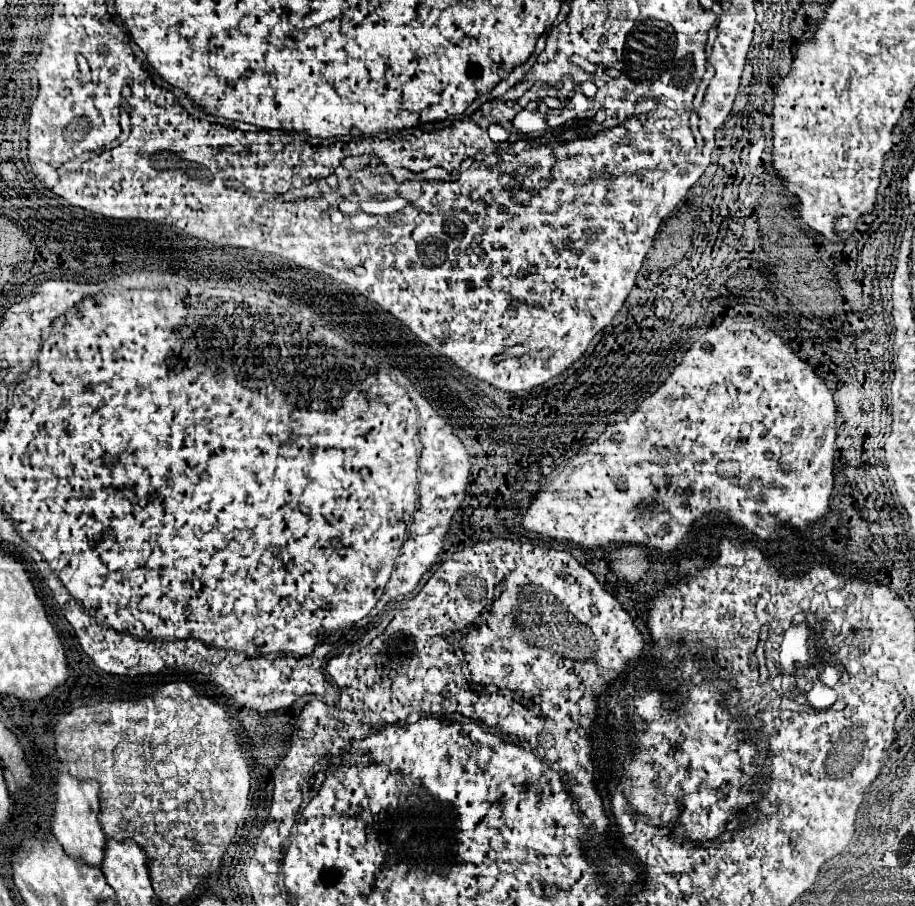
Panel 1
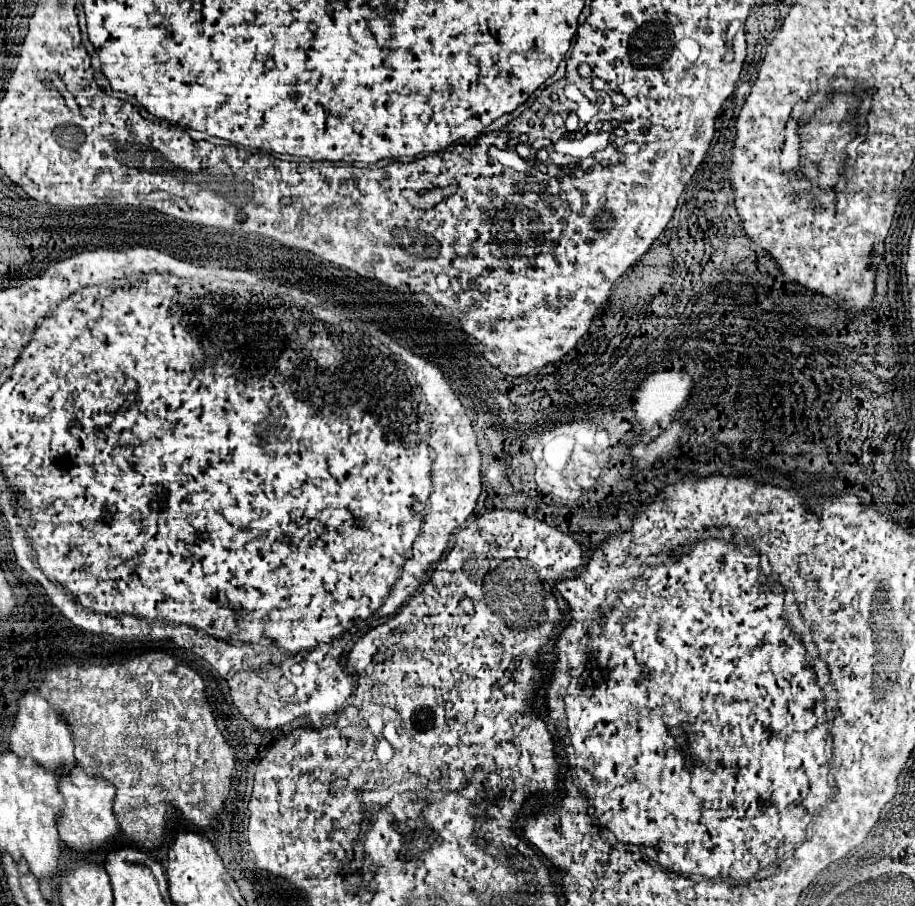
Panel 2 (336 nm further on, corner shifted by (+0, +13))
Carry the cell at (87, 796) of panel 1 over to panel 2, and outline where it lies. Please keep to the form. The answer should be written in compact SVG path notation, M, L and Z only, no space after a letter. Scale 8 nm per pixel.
M25 692L19 698L19 708L15 714L15 722L11 728L11 750L19 756L31 756L35 758L39 764L43 764L43 768L57 772L57 768L61 764L65 764L65 768L71 768L75 764L73 758L73 736L71 736L71 726L61 720L59 712L53 710L45 698L41 698L37 692Z

